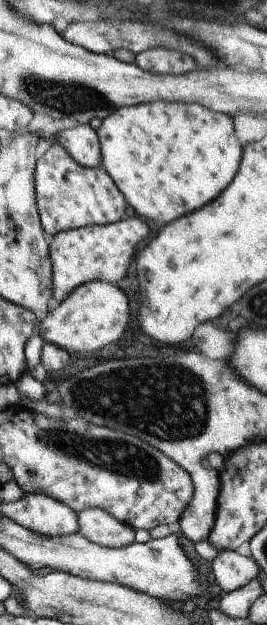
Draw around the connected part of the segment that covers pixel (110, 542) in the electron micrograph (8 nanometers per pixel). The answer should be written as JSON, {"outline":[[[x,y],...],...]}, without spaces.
{"outline":[[[94,507],[75,513],[78,519],[78,534],[91,543],[108,548],[120,548],[134,542],[134,530],[102,509]]]}

